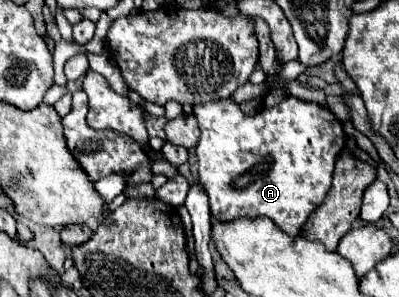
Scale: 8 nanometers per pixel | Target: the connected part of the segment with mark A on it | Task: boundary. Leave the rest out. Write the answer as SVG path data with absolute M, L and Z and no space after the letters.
M287 96L277 108L263 110L255 116L245 116L231 98L197 104L193 114L201 128L201 138L197 144L199 182L205 186L213 216L223 222L235 218L267 216L283 232L297 236L309 214L323 202L331 186L333 164L347 140L335 114L319 108L319 104L305 102L295 96Z

